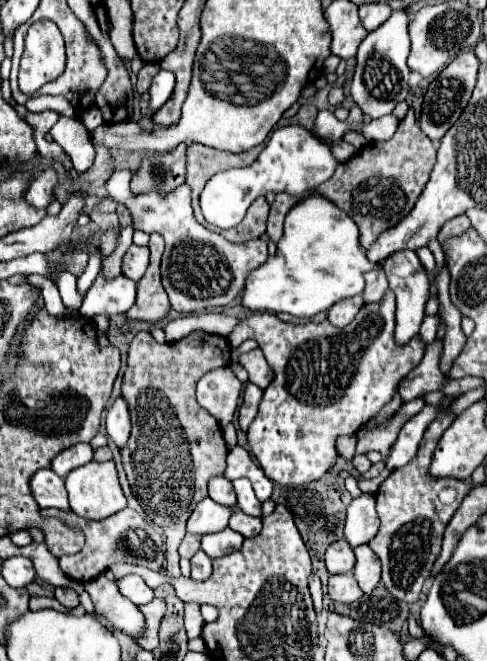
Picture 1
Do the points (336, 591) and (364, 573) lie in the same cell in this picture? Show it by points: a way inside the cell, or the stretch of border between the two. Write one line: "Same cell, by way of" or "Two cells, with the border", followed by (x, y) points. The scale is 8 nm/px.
Two cells, with the border (352, 573), (355, 577), (355, 580), (357, 581), (357, 584), (359, 585), (359, 588), (361, 588), (361, 590), (364, 592), (364, 595)

